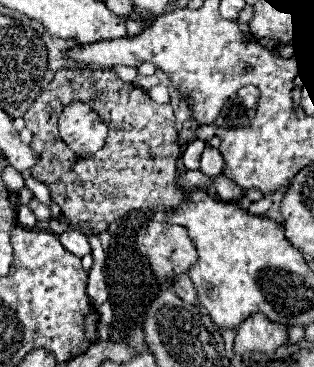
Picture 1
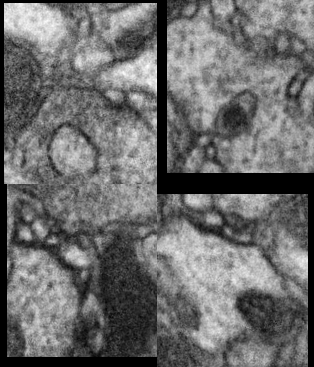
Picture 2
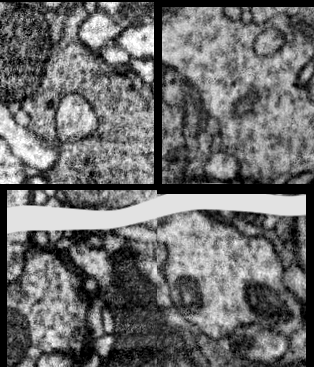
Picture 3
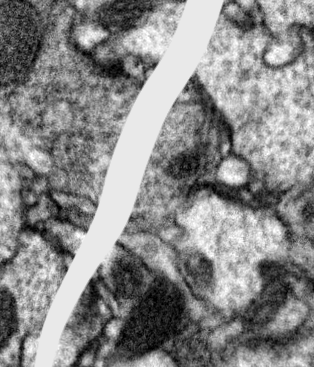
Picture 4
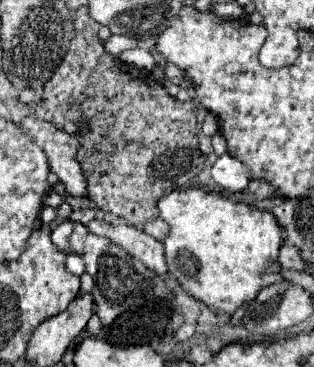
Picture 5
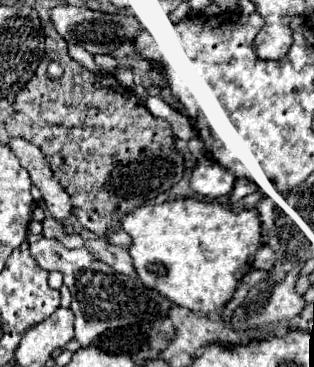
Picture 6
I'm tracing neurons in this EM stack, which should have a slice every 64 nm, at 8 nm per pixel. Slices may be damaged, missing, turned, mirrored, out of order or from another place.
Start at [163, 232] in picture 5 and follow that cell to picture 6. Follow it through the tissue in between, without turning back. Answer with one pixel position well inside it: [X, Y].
[122, 239]

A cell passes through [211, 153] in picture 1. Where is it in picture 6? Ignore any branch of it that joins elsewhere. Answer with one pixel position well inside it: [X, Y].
[211, 182]

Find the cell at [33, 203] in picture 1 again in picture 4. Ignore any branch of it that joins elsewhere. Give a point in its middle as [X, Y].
[45, 209]

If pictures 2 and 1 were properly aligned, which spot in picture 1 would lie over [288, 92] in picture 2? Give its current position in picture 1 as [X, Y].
[293, 86]

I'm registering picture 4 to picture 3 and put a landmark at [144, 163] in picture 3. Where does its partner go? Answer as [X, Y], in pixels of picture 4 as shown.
[165, 176]

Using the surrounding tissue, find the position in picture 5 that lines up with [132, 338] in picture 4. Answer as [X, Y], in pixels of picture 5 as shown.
[115, 334]

